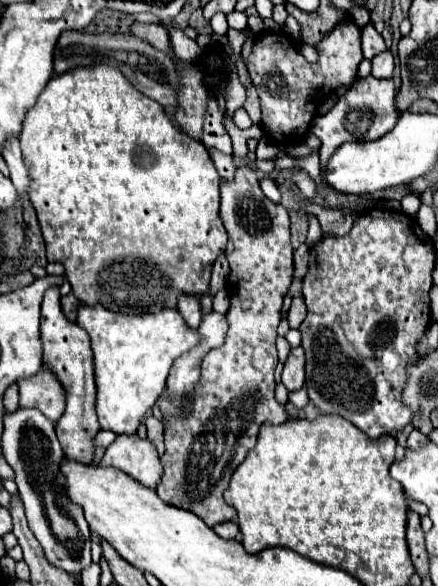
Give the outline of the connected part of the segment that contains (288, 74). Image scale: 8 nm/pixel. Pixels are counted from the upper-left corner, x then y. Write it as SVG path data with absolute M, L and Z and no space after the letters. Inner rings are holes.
M345 20L335 26L319 44L315 44L315 50L319 54L319 60L309 64L297 50L295 42L283 38L281 34L261 32L255 38L255 48L249 56L247 70L259 94L263 130L277 142L303 140L309 132L311 120L317 112L317 104L321 102L321 98L341 86L351 86L357 80L357 68L363 60L363 54L361 30L353 20Z

